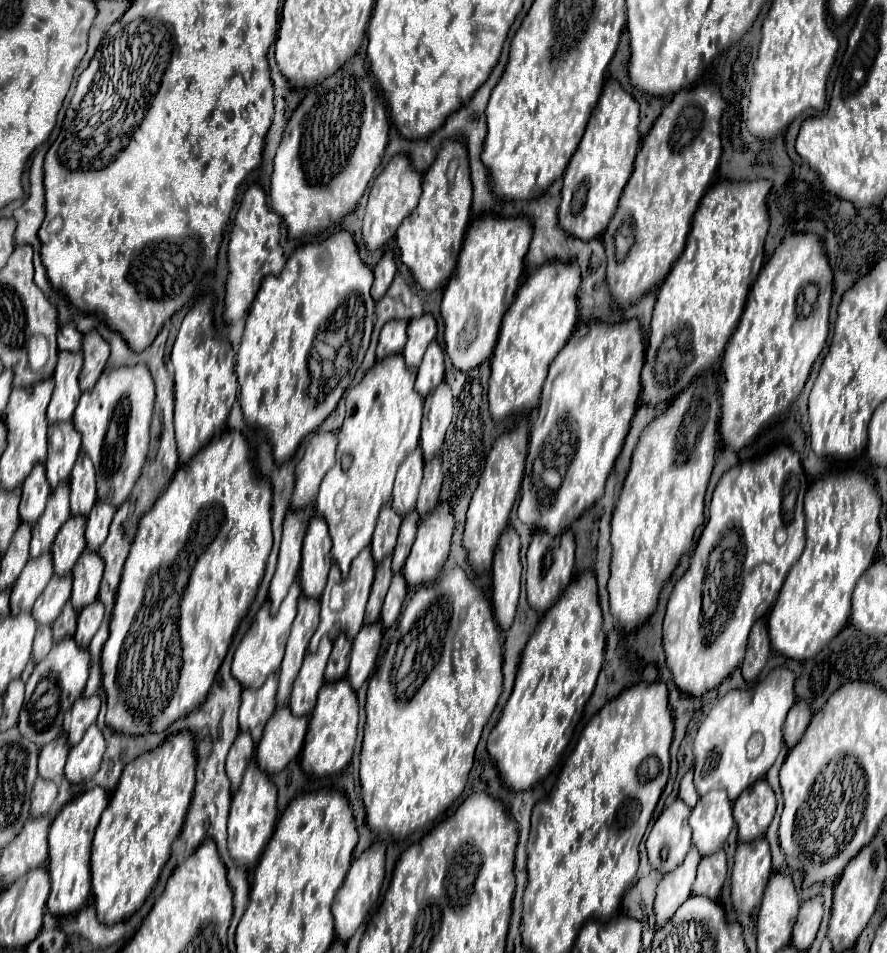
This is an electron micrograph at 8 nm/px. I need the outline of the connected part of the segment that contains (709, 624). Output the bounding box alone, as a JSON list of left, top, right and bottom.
[663,456,807,696]

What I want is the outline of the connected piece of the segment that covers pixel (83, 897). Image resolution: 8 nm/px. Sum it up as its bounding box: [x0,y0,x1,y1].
[47,788,109,916]

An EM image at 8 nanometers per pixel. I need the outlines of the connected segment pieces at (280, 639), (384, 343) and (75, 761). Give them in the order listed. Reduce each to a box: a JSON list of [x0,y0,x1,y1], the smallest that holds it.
[[231,578,301,688],[377,320,407,360],[65,724,107,784]]

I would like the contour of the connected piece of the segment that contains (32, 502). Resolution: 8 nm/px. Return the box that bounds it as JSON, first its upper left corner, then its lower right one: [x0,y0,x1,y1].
[19,466,51,526]

